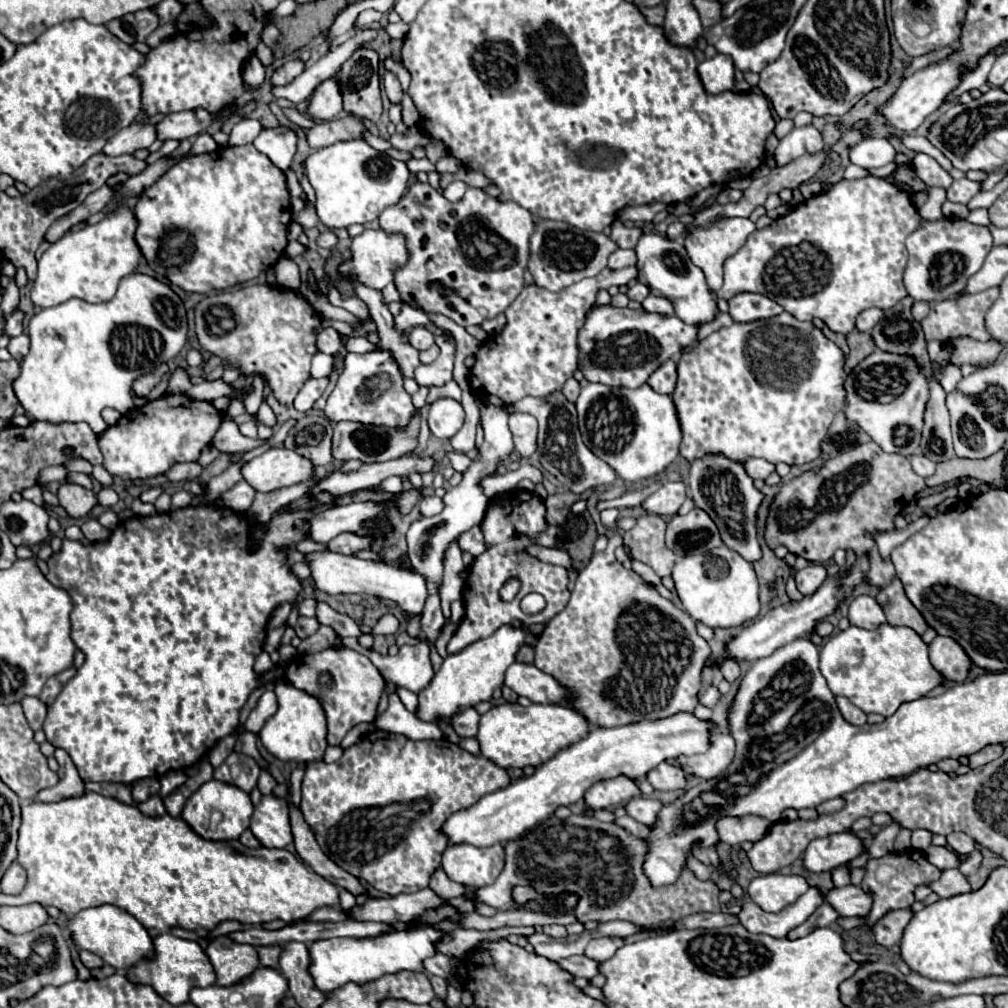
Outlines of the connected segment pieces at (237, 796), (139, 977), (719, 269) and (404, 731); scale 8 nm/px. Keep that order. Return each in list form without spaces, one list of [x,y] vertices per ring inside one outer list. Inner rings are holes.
[[[209,780],[197,792],[193,792],[193,796],[187,800],[181,818],[205,840],[237,840],[241,836],[241,832],[245,828],[249,828],[251,814],[253,814],[253,804],[251,804],[251,798],[249,798],[247,792],[239,790],[233,784],[225,784],[225,782],[219,782],[219,780]],[[215,810],[219,810],[223,814],[223,822],[221,822],[221,826],[209,828],[209,816]]]
[[[161,934],[153,938],[155,946],[155,958],[153,960],[141,960],[133,968],[127,970],[127,978],[135,984],[149,984],[155,988],[159,996],[163,996],[167,1002],[179,1006],[189,1000],[189,992],[193,988],[207,988],[215,984],[215,970],[203,952],[203,948],[193,940],[183,940],[173,934]]]
[[[727,218],[727,220],[719,220],[715,222],[711,228],[703,230],[703,228],[697,228],[693,230],[691,234],[687,234],[685,238],[685,248],[691,256],[691,260],[705,272],[705,278],[707,278],[707,284],[709,288],[715,292],[723,286],[723,262],[733,256],[747,240],[747,236],[755,230],[755,224],[749,220],[749,218]]]
[[[393,693],[389,695],[385,714],[379,714],[375,724],[383,731],[397,732],[411,740],[427,740],[427,738],[441,740],[443,738],[443,732],[435,724],[421,722],[415,713],[408,711],[404,705],[397,704],[397,696],[393,696]]]

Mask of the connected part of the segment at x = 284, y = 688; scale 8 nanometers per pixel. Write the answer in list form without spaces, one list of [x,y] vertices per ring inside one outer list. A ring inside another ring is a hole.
[[[277,682],[275,694],[279,698],[279,710],[265,722],[259,736],[263,746],[277,756],[279,760],[295,760],[295,762],[315,762],[323,760],[327,744],[327,720],[321,702],[307,692],[301,692],[289,682]]]

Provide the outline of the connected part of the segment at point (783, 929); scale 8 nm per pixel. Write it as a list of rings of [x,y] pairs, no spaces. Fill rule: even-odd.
[[[811,886],[793,904],[785,906],[781,912],[765,912],[755,902],[745,902],[739,912],[741,924],[755,934],[769,934],[773,938],[785,938],[793,928],[801,926],[821,904],[825,902],[823,892]]]

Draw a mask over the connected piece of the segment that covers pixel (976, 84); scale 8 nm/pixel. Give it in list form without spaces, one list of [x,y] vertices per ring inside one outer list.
[[[994,52],[987,54],[987,56],[981,60],[979,66],[971,73],[968,73],[961,84],[945,98],[945,103],[952,101],[955,97],[958,97],[971,89],[979,89],[982,93],[987,92],[990,87],[986,83],[986,75],[997,57],[998,55]]]

